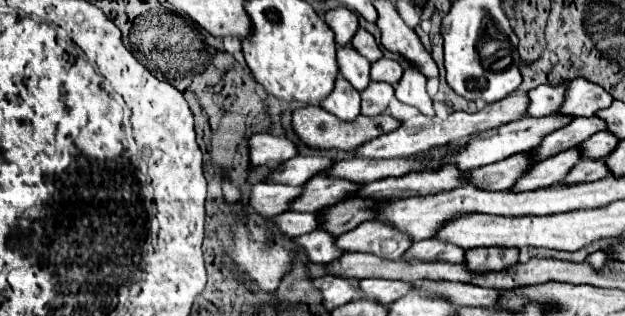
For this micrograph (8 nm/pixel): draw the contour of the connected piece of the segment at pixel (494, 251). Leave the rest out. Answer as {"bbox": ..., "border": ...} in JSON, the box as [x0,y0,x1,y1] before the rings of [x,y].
{"bbox":[466,247,518,271],"border":[[[482,247],[466,251],[466,267],[470,271],[500,271],[518,261],[518,249],[500,249],[500,247]]]}

